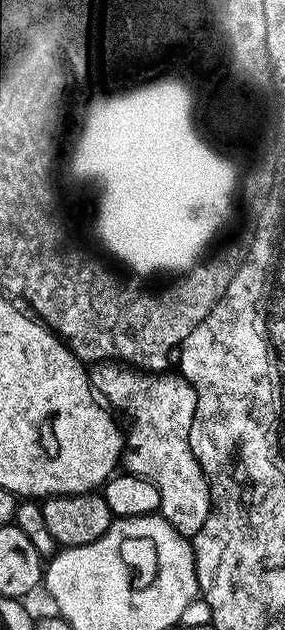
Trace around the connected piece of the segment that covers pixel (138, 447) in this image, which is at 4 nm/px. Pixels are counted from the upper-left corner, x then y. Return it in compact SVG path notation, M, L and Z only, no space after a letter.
M104 361L92 366L89 374L91 377L91 388L95 391L96 396L98 396L112 412L118 413L120 416L123 414L124 417L127 418L127 427L125 423L125 446L121 456L122 470L128 475L139 475L143 479L148 479L148 481L155 486L159 494L159 511L163 518L169 521L169 525L173 525L173 529L179 535L184 537L195 536L195 534L203 528L211 512L211 486L207 484L207 474L201 469L201 465L189 445L189 433L191 432L193 421L195 420L195 391L192 389L191 384L178 374L175 374L175 376L171 375L172 373L144 373L142 370L128 369L126 366L118 365L113 361Z

